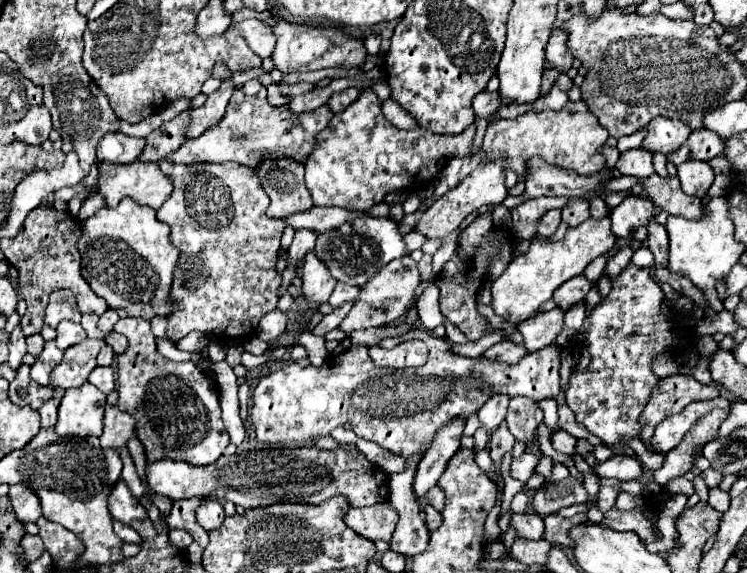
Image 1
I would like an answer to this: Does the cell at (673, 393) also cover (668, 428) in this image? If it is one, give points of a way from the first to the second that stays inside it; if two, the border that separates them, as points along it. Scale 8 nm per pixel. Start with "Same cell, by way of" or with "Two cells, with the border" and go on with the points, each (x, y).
Two cells, with the border (647, 446), (648, 440), (651, 440), (656, 428), (663, 419), (680, 413), (685, 407), (688, 407), (695, 401), (711, 400), (720, 397)

